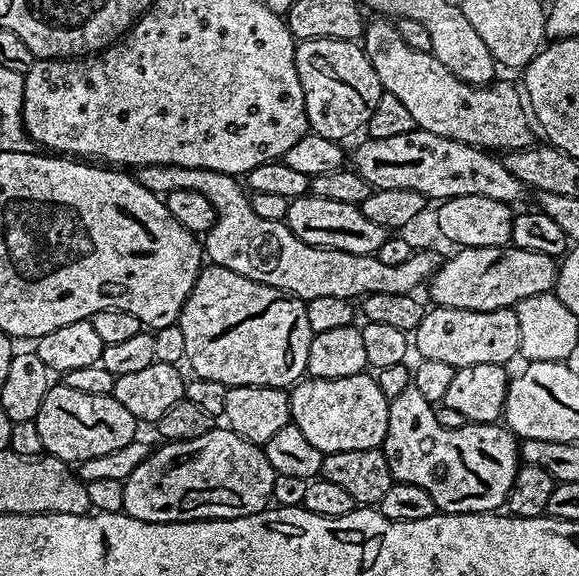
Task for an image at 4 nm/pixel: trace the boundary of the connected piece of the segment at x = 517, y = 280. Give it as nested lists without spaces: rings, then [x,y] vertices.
[[[500,247],[459,248],[450,258],[439,264],[428,282],[430,297],[438,307],[467,309],[468,311],[496,311],[517,306],[532,295],[549,293],[558,278],[555,258],[536,251]]]

